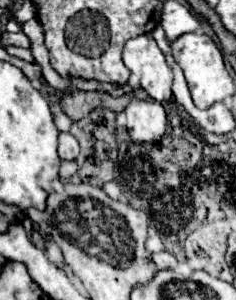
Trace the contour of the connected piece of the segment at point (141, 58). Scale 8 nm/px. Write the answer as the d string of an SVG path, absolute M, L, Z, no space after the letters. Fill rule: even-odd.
M143 33L125 43L123 61L129 67L133 81L137 81L151 99L165 103L171 99L173 71L167 67L151 33Z

